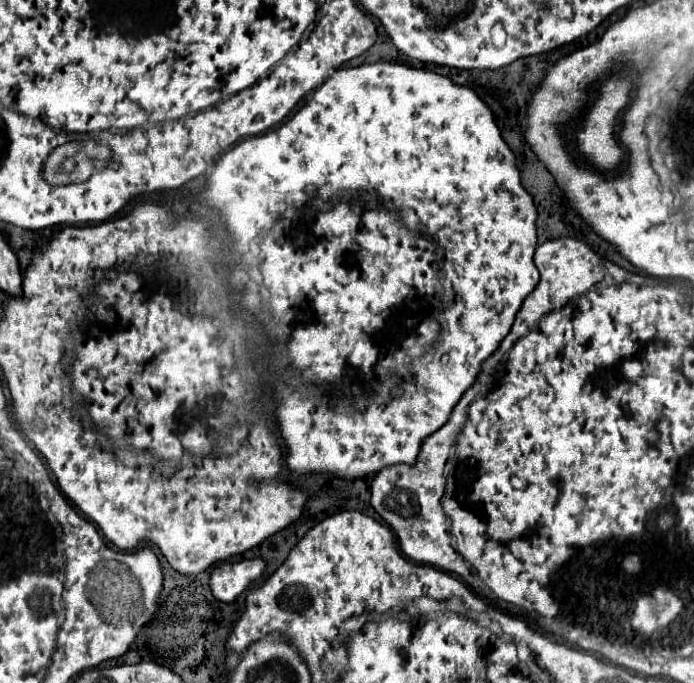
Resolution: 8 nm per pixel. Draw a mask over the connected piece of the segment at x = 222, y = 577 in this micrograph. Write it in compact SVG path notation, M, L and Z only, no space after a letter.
M261 558L241 560L241 562L223 562L213 568L209 578L209 588L213 596L221 602L233 602L245 588L257 580L265 570Z

